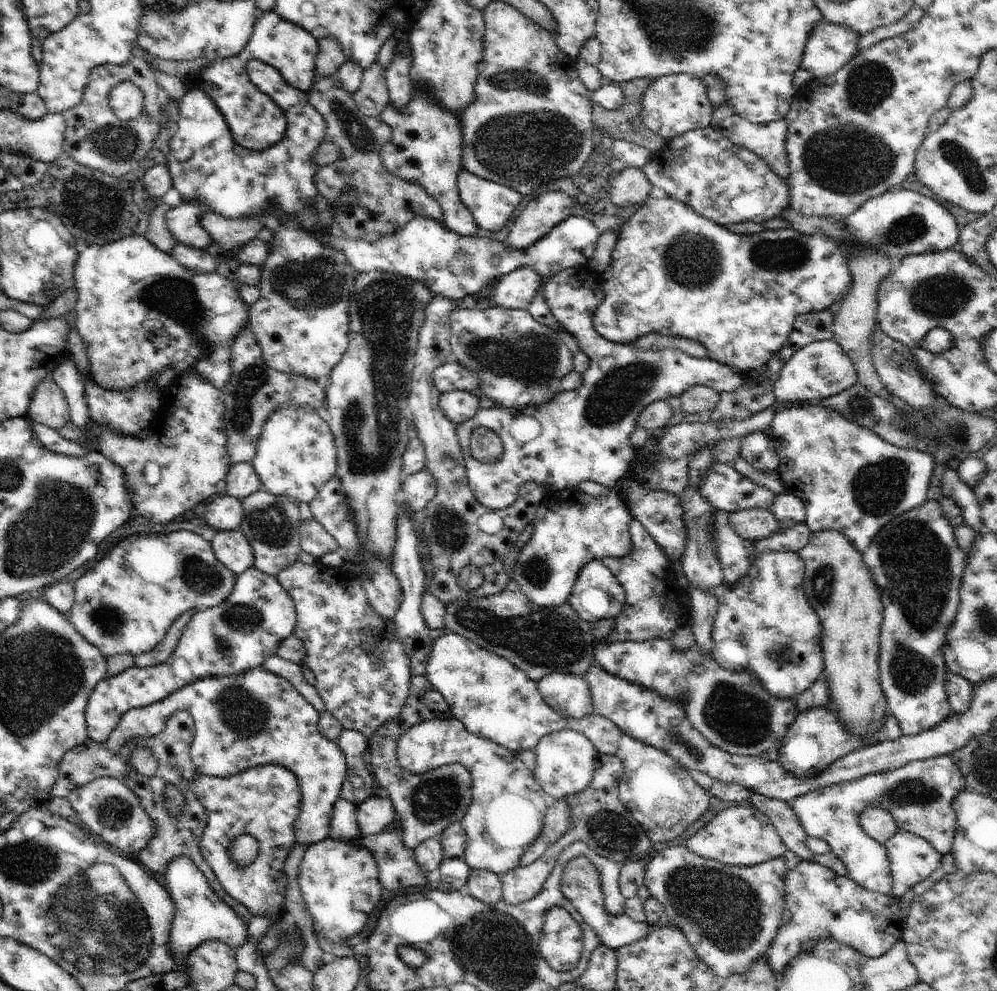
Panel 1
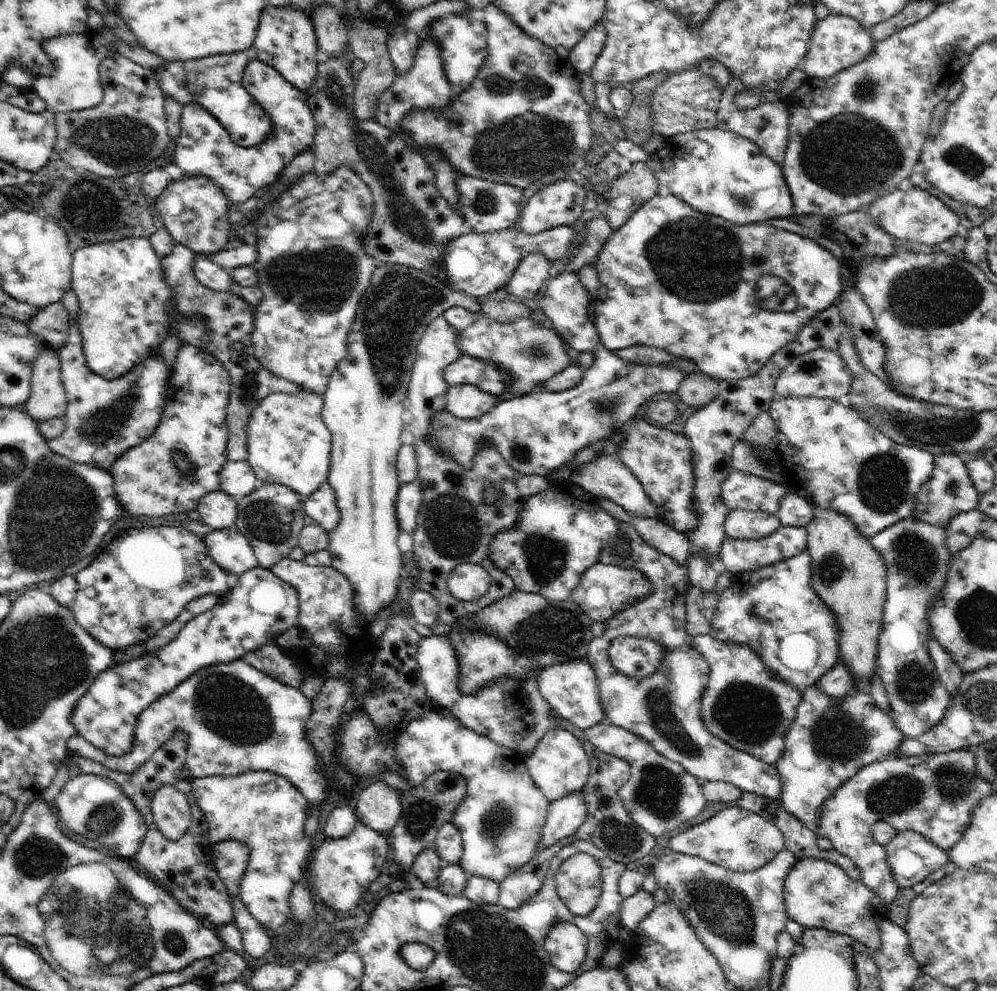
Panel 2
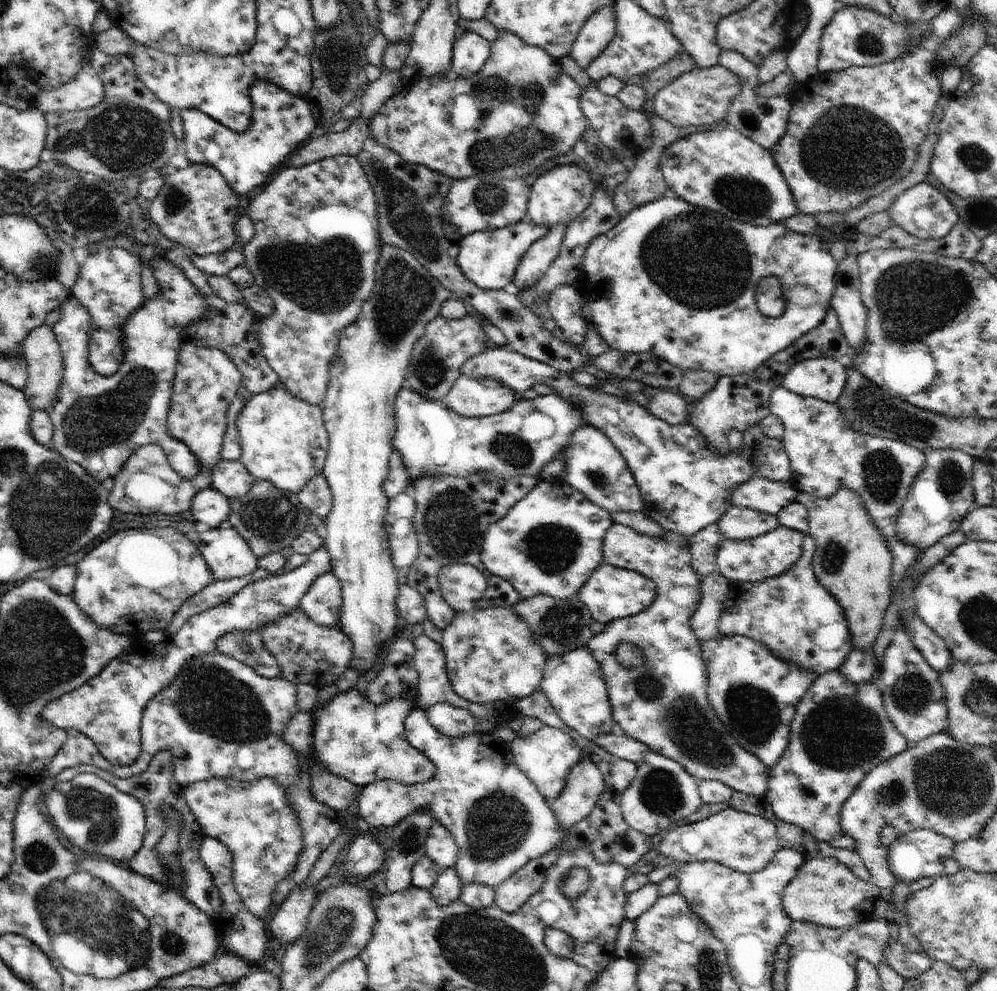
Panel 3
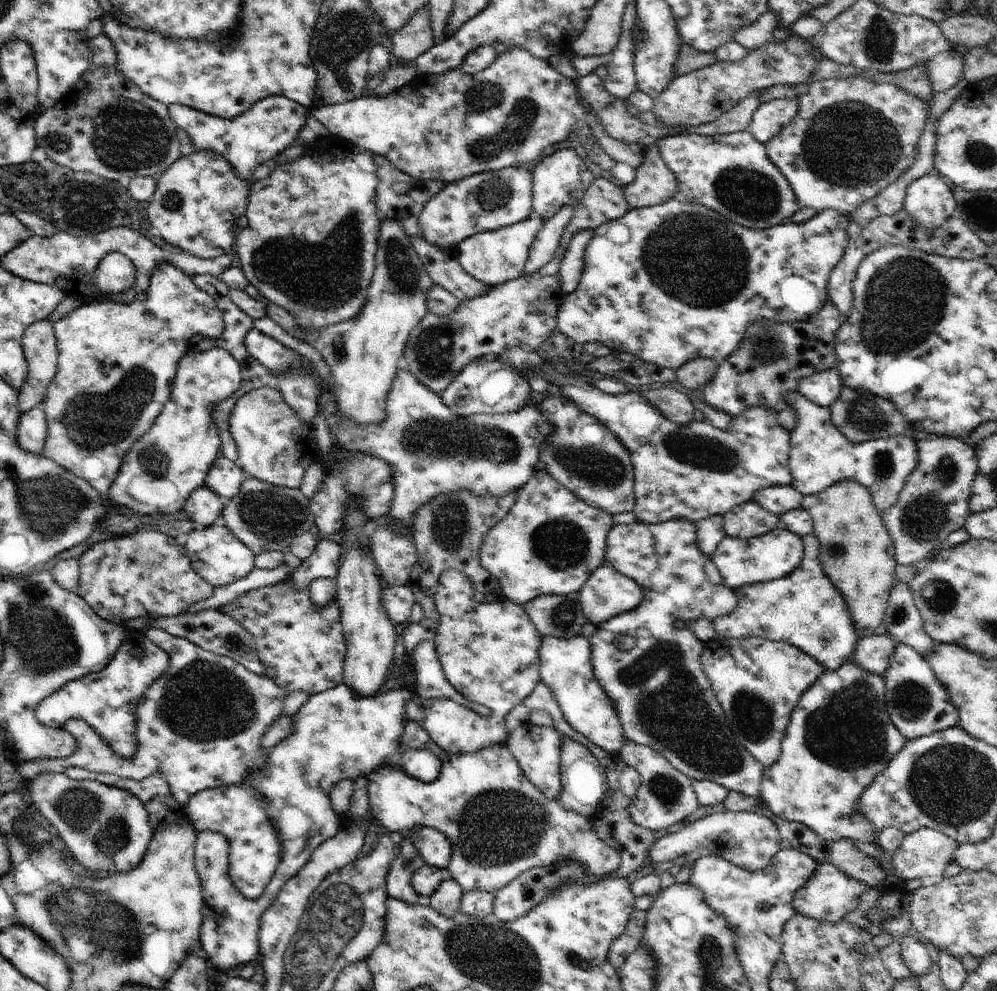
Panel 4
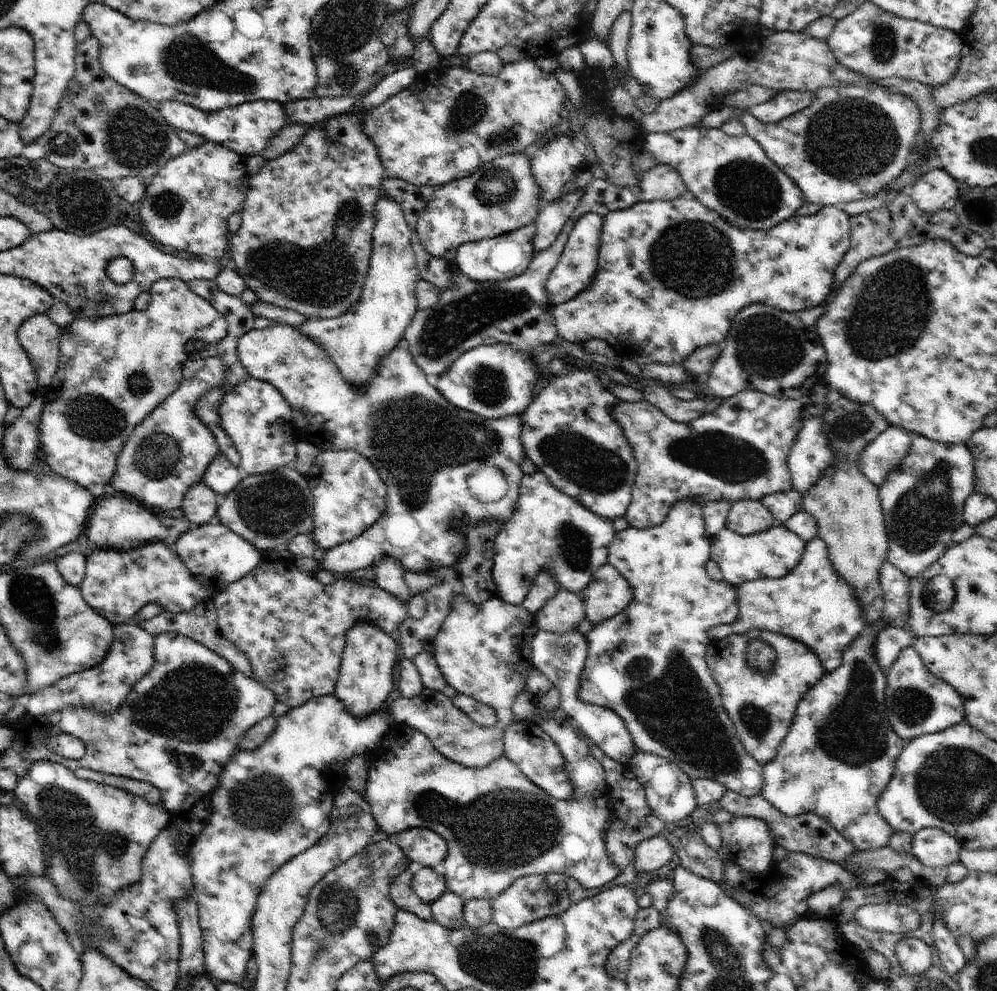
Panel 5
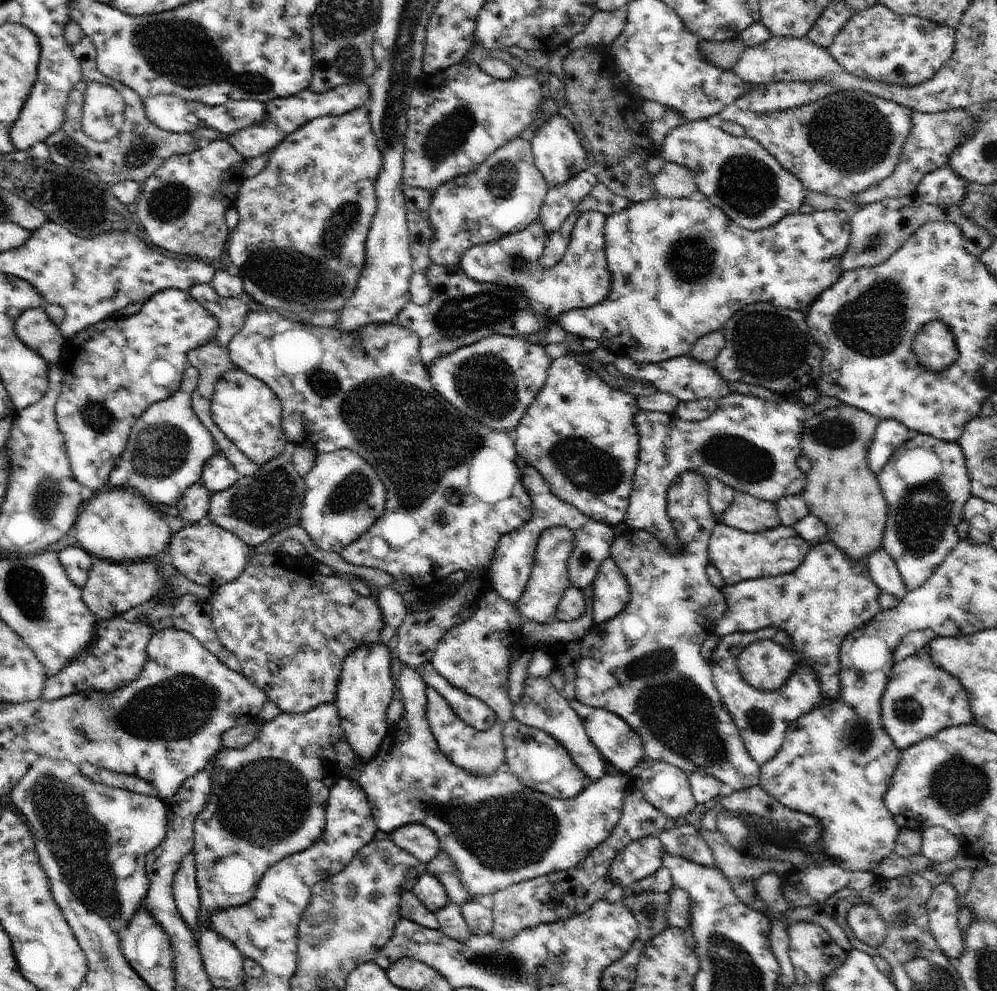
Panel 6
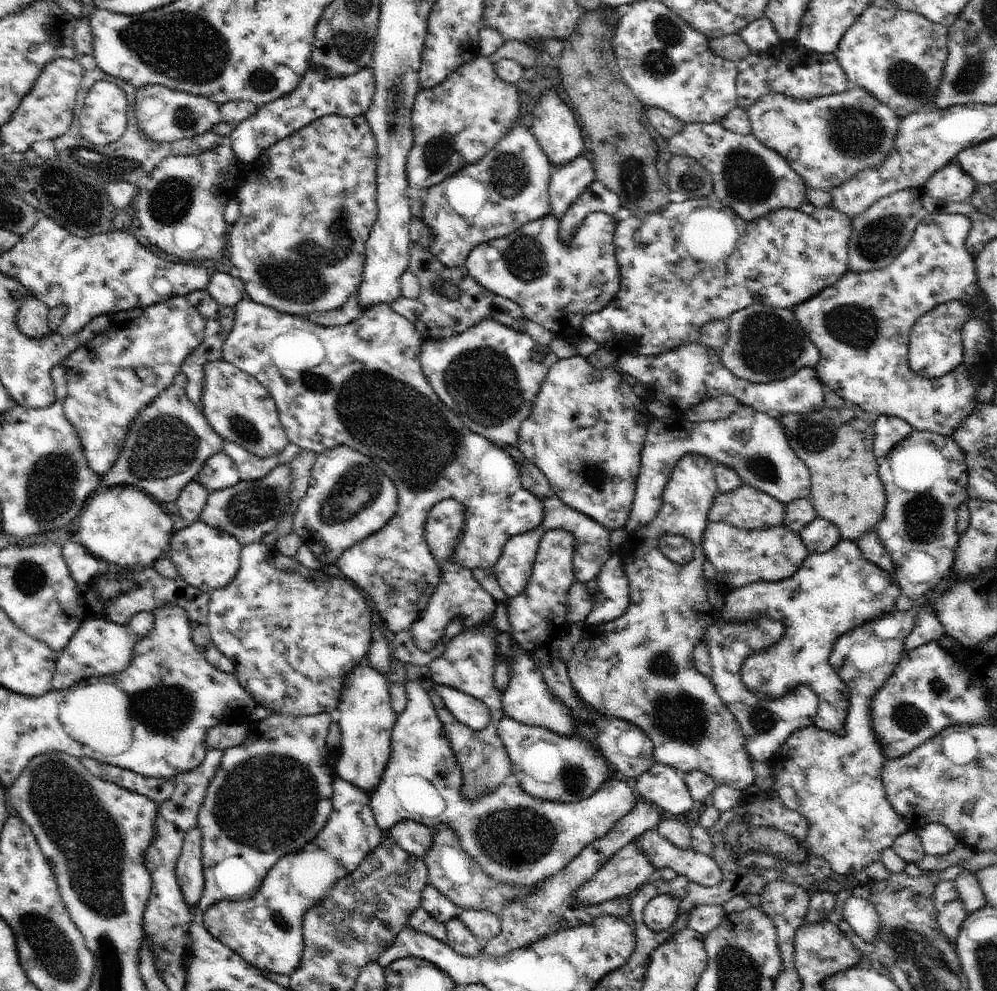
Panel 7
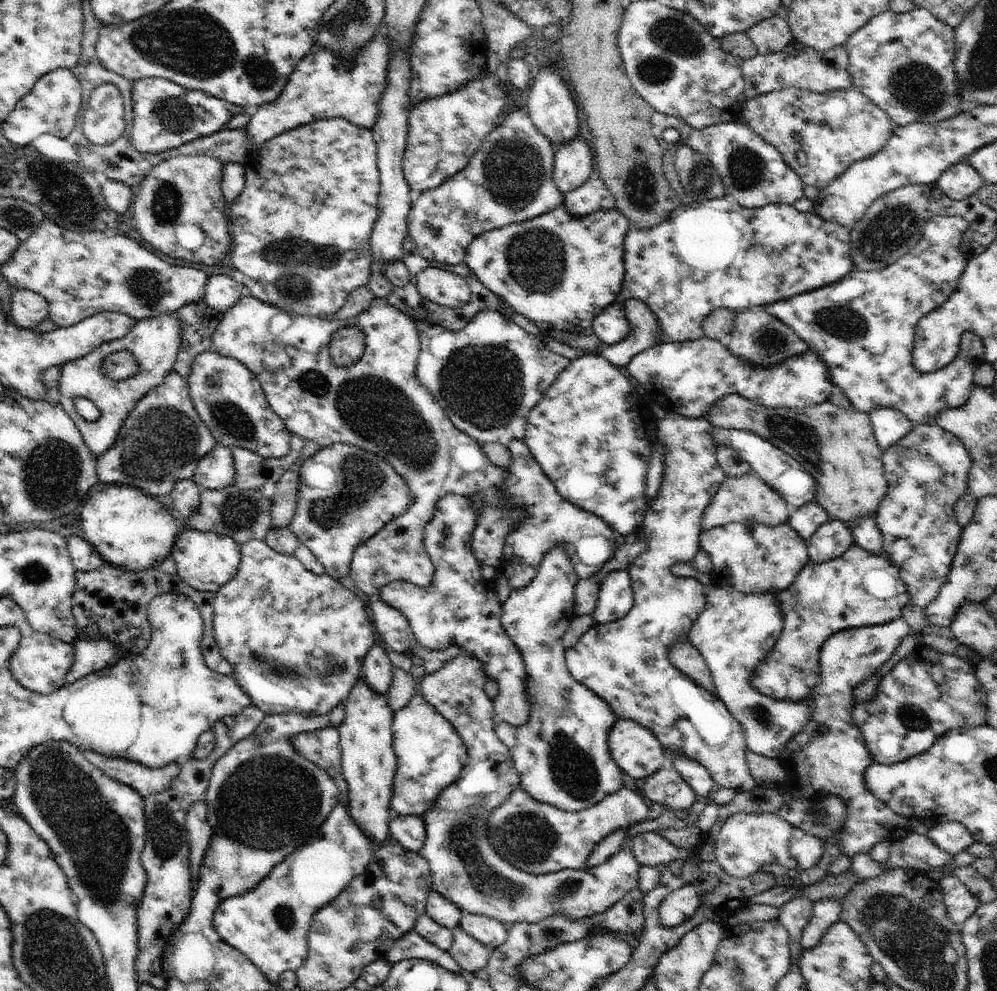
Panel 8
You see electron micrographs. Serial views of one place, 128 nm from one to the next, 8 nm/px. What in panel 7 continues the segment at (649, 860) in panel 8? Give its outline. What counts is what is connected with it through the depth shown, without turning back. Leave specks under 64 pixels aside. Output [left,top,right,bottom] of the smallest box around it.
[634,829,724,888]

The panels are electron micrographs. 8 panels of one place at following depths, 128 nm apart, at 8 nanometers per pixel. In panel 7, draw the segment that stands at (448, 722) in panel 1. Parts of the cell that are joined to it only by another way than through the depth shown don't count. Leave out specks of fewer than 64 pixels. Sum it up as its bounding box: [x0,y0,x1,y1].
[369,680,638,886]

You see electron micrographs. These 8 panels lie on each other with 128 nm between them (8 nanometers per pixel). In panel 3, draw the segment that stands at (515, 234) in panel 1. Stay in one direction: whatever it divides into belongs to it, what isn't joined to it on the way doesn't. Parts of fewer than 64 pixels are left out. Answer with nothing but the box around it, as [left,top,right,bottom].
[524,164,598,227]

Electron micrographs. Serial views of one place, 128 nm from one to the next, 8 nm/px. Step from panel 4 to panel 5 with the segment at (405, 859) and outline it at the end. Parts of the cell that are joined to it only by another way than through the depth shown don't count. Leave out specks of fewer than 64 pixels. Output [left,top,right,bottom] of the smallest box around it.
[390,862,434,920]

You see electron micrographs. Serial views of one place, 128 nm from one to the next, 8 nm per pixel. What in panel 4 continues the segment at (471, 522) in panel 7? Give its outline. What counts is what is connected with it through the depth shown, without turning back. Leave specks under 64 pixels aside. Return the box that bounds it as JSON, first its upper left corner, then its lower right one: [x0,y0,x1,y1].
[244,329,554,590]

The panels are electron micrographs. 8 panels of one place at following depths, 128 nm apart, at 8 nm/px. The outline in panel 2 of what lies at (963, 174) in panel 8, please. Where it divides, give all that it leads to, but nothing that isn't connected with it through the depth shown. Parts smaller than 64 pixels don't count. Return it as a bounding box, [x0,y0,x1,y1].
[865,187,959,246]

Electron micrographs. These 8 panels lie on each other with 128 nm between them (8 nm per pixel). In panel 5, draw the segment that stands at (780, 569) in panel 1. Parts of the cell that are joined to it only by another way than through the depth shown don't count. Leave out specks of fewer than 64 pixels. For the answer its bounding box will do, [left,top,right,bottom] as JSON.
[707,537,868,672]

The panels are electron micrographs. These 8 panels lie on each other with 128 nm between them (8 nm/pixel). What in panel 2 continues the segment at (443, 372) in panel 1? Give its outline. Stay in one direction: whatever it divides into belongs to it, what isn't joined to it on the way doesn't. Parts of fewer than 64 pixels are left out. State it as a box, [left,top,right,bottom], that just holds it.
[444,355,510,396]

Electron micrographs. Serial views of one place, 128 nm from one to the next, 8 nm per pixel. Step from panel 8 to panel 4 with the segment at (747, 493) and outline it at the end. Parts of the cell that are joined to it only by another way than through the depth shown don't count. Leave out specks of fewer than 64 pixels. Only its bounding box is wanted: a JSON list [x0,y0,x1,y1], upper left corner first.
[724,501,779,539]

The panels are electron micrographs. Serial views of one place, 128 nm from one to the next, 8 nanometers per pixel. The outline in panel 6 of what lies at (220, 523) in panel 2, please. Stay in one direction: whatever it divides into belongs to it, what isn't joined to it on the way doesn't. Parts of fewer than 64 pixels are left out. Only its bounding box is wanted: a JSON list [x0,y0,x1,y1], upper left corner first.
[176,481,212,524]

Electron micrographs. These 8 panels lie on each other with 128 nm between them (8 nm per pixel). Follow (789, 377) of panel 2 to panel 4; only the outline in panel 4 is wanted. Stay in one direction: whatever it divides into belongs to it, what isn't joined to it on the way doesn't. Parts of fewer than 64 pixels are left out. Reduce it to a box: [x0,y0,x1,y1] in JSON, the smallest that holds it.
[797,367,842,407]

